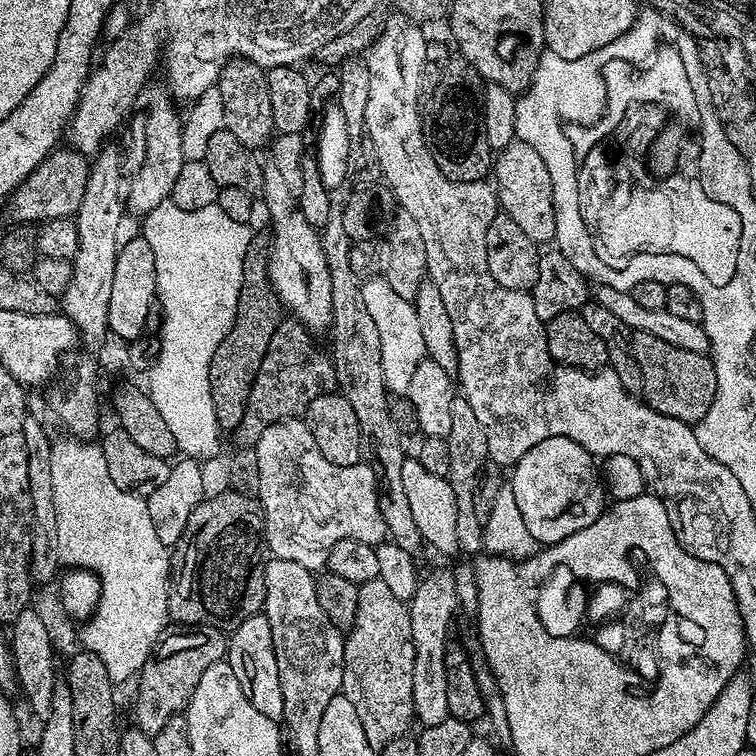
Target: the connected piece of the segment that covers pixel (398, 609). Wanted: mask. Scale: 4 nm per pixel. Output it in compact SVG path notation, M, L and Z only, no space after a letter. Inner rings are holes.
M379 578L360 585L358 590L358 618L354 618L354 626L346 634L344 641L344 673L342 674L342 695L350 698L354 705L354 710L358 714L358 719L362 721L362 731L366 734L366 742L377 750L386 747L390 742L394 742L399 736L405 735L409 731L408 727L414 724L414 642L410 638L410 614L408 604L405 601L394 598L394 594L387 588L386 582Z

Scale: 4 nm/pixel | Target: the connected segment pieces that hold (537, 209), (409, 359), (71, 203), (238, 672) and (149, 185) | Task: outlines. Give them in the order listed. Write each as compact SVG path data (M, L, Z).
M513 140L506 147L499 149L494 156L494 188L498 193L499 207L516 225L526 233L536 245L556 239L556 219L554 218L554 186L550 182L550 170L542 162L542 154L521 140Z
M382 278L365 280L360 285L362 302L366 302L366 310L370 318L374 318L374 326L378 329L378 339L382 342L382 374L392 394L407 393L410 378L418 362L426 359L424 343L422 342L422 329L418 327L418 314L415 303L402 298Z
M71 146L62 148L49 152L46 159L12 192L13 221L32 226L35 220L47 222L75 217L78 206L82 206L82 194L86 194L90 160Z
M251 616L231 629L226 659L230 670L234 670L234 678L238 678L238 683L242 686L242 694L246 694L246 699L250 701L250 706L254 706L254 710L260 711L265 718L283 721L284 699L274 654L274 638L270 622L265 616Z
M171 99L164 100L157 108L148 112L144 120L144 144L142 143L142 159L136 177L131 177L130 187L126 192L126 204L129 209L147 210L158 206L163 200L169 199L174 190L174 181L182 171L184 155L182 154L182 123L181 113L176 113L177 105Z

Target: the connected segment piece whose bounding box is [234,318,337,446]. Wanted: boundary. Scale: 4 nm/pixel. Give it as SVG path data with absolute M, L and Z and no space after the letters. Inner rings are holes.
M281 320L278 330L274 330L274 338L270 338L270 346L266 346L262 366L258 366L242 422L234 429L237 445L255 445L262 430L283 420L303 417L314 398L337 387L336 367L332 365L332 357L316 345L316 340L317 337L299 320Z

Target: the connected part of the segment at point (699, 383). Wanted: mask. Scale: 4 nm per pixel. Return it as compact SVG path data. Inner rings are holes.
M632 332L630 343L638 370L642 370L643 399L658 414L695 426L706 410L710 410L710 402L714 402L718 386L711 356L692 350L678 350L678 346L670 346L670 342L662 342L662 338L654 338L654 334L645 332Z

